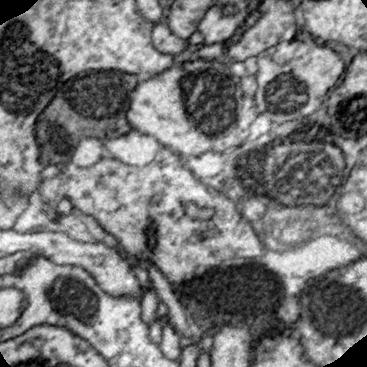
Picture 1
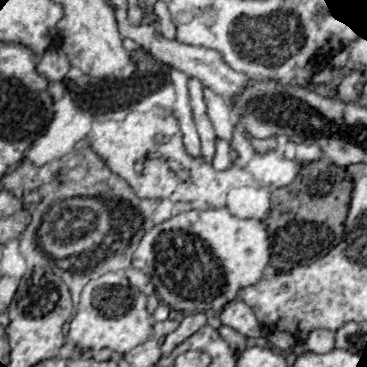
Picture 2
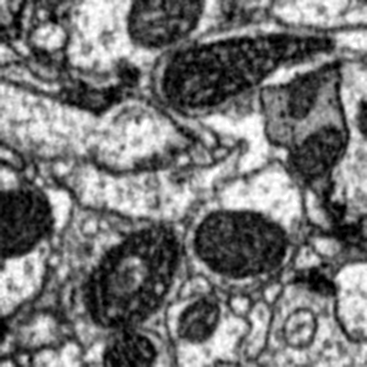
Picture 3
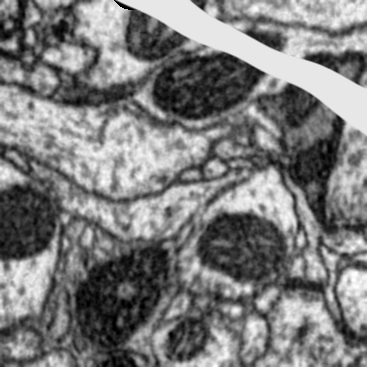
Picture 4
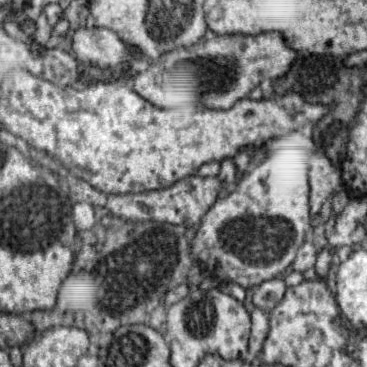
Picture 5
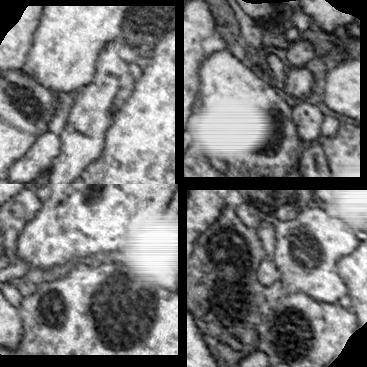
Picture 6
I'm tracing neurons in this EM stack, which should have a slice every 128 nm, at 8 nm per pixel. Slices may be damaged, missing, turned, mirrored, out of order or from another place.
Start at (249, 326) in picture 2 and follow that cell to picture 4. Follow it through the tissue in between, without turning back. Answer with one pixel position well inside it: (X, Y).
(298, 270)

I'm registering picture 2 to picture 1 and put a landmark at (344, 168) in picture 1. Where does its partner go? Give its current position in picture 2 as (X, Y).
(34, 246)

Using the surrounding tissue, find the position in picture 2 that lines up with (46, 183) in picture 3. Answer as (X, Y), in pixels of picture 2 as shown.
(73, 102)

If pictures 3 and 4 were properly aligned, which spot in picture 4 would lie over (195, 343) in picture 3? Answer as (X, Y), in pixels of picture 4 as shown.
(183, 364)

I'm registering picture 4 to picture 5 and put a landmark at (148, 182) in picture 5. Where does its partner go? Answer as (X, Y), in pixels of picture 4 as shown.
(139, 198)

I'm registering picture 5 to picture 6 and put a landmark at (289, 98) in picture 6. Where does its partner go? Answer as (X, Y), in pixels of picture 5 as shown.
(312, 232)

